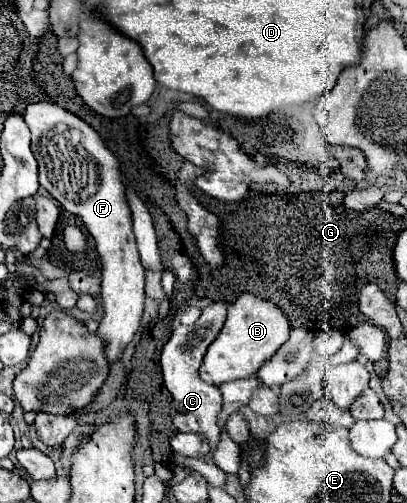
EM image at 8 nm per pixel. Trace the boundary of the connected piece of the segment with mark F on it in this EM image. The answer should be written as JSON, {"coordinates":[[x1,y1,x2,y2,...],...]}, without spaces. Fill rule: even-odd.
{"coordinates":[[30,104,24,112,24,122,32,132,32,152,40,168,40,186,44,186,64,210,82,220,90,236,96,240,96,250,102,256,104,318,100,322,98,336,106,340,106,356,110,364,114,364,126,344,132,342,144,308,144,268,140,264,132,232,132,210,126,200,122,164,104,146,92,126,58,104]]}

